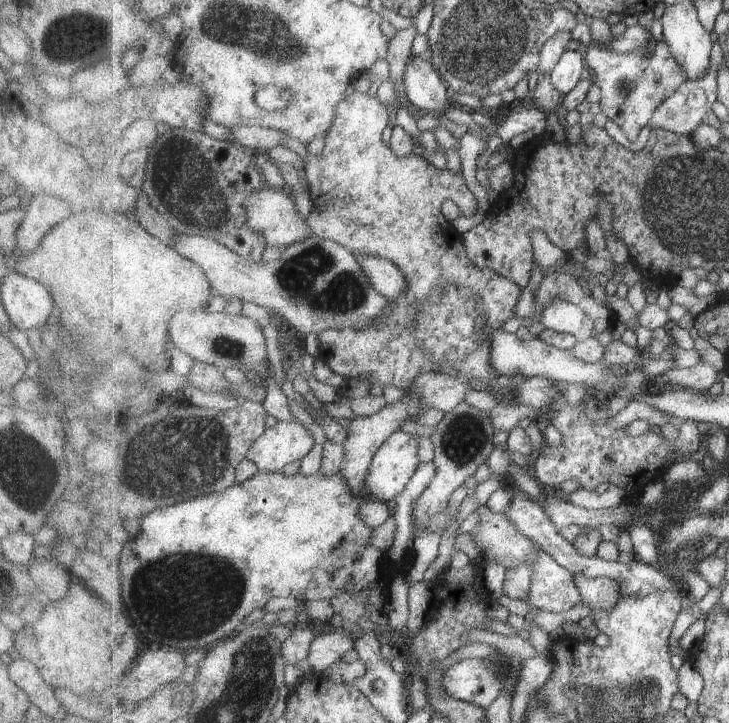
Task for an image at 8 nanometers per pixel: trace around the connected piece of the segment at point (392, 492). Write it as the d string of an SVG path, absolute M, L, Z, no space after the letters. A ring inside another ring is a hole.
M407 430L395 432L373 456L371 467L365 480L366 485L377 500L393 503L395 498L405 490L407 484L417 472L419 464L419 437L413 436L413 433L409 433Z

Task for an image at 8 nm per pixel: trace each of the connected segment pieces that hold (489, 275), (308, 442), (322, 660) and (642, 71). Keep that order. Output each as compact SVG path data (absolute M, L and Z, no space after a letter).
M353 91L339 106L337 106L337 120L333 122L333 130L329 132L329 136L325 137L324 149L320 156L315 154L307 154L302 158L304 161L304 170L306 173L306 179L308 182L308 190L310 193L310 199L314 206L312 213L308 216L306 222L311 227L314 234L321 239L328 239L337 243L340 243L345 248L348 248L355 256L379 256L379 258L385 258L394 264L397 264L401 268L401 271L405 274L407 282L409 282L409 292L407 294L401 294L401 297L393 301L393 304L389 308L385 308L385 314L381 314L373 326L369 324L367 328L363 330L353 330L353 328L345 328L345 330L325 330L318 335L320 343L318 356L327 362L331 366L331 370L340 376L345 378L357 379L359 382L367 381L371 385L378 384L380 387L397 386L406 392L410 390L413 382L417 380L421 375L429 373L430 371L436 371L437 374L451 374L460 380L493 380L493 378L499 379L501 376L491 362L491 334L493 330L501 328L507 320L515 317L515 306L519 302L519 296L523 290L509 278L498 274L496 271L490 269L481 269L469 260L465 246L463 246L463 240L461 235L452 226L452 222L449 222L443 212L441 212L441 206L445 200L455 200L455 204L475 204L477 198L473 196L473 192L467 188L463 174L453 172L449 168L445 170L439 170L435 168L431 162L427 162L427 156L423 151L416 151L409 156L396 155L390 147L388 142L383 140L383 130L387 128L388 123L388 111L387 108L377 98L377 96L370 96L366 93Z
M278 422L253 442L248 460L260 471L282 473L289 464L305 458L315 446L313 434L301 422Z
M343 627L333 629L329 634L318 634L309 652L308 662L316 673L323 673L344 658L345 652L354 650L355 635L349 635Z
M665 41L658 42L653 52L645 48L637 52L619 53L595 42L587 45L583 51L592 79L602 94L599 102L601 111L608 119L617 122L631 140L639 138L655 110L672 94L677 93L677 88L683 82L688 81L685 70Z

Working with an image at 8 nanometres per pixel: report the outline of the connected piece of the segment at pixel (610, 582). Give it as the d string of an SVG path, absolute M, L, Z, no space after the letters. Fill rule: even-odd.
M577 575L576 586L581 592L583 603L591 606L593 612L613 610L617 606L617 602L624 597L621 593L623 584L612 577L598 576L591 578L586 575Z

